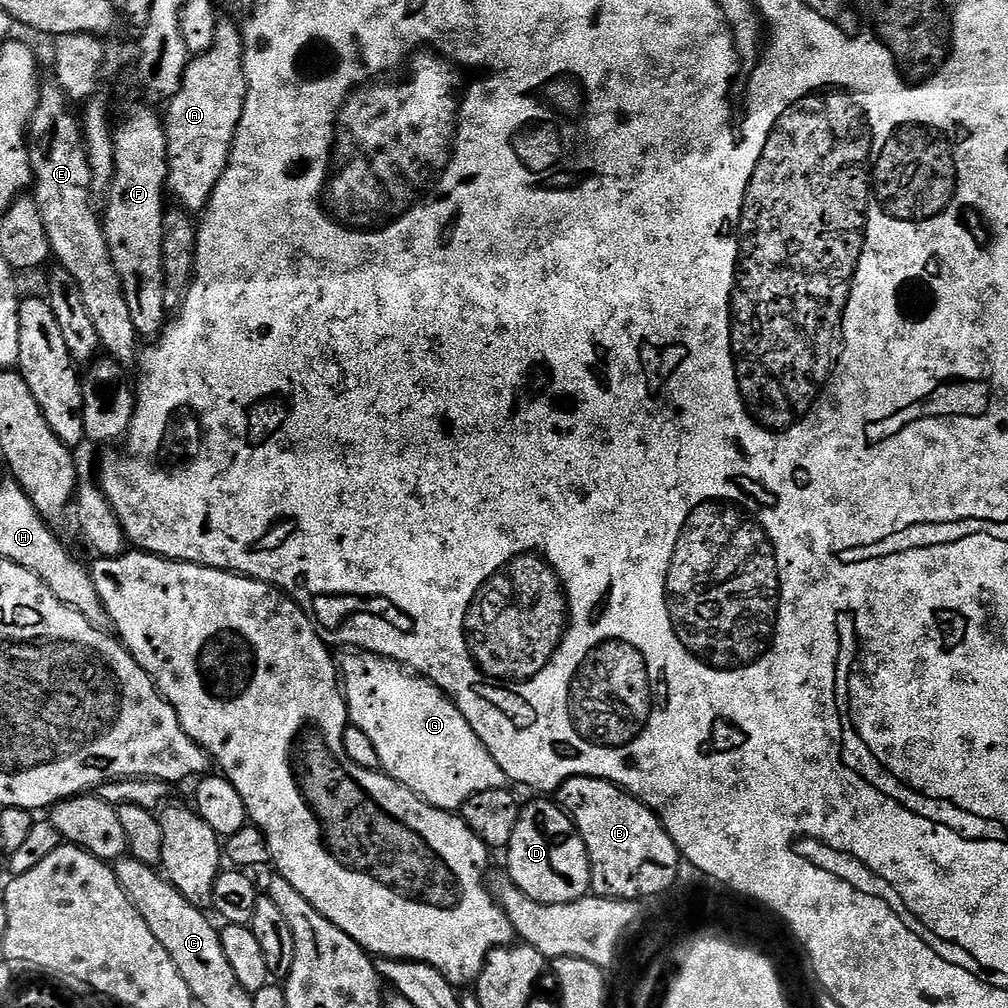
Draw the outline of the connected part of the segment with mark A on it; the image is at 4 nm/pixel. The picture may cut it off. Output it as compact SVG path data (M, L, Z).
M221 19L216 25L216 34L214 36L214 46L208 52L201 52L193 55L188 61L184 77L180 83L180 88L167 101L168 116L163 117L164 133L168 139L168 183L166 185L167 191L170 193L177 205L183 207L184 211L189 214L200 214L205 211L212 197L214 186L218 186L218 182L222 178L222 174L228 165L228 159L232 157L232 143L236 137L236 131L240 128L240 119L244 113L244 100L248 97L248 83L246 82L246 70L244 69L244 34L239 23L231 24L230 21Z

